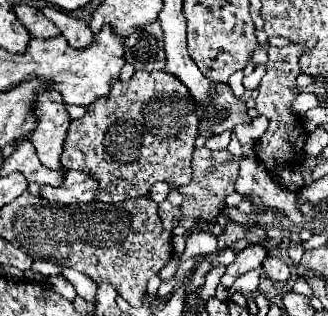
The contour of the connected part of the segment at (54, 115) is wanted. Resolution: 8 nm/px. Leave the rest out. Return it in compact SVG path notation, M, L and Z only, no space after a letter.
M55 89L43 91L35 103L35 113L39 117L39 125L29 141L35 145L43 165L49 169L61 169L61 153L71 123L63 97Z

